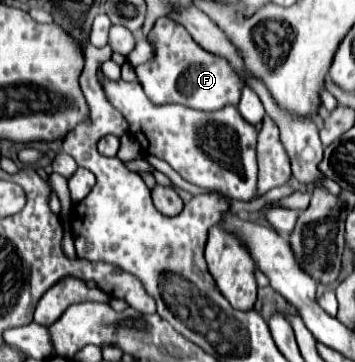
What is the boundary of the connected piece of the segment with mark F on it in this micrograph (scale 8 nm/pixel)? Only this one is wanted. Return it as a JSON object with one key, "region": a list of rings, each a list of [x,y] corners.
{"region":[[[159,19],[149,35],[155,39],[155,59],[151,63],[139,65],[135,73],[151,103],[177,103],[197,111],[219,111],[225,105],[235,105],[239,101],[239,87],[243,87],[243,83],[235,79],[235,71],[227,67],[225,59],[203,51],[191,39],[191,35],[187,35],[183,25],[163,23],[163,19]]]}

